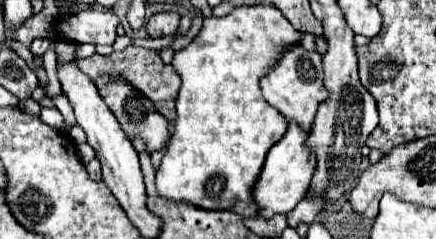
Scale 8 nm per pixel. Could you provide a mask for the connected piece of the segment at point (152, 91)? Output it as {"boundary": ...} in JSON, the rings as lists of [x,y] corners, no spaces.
{"boundary":[[[128,46],[126,50],[122,52],[112,52],[110,56],[100,56],[100,54],[94,54],[90,58],[76,58],[74,64],[90,78],[90,80],[96,80],[96,78],[102,78],[102,76],[110,76],[110,78],[120,78],[120,80],[126,80],[128,84],[132,84],[138,92],[142,92],[148,100],[152,100],[152,104],[156,106],[156,110],[168,118],[168,120],[174,120],[176,118],[176,110],[174,110],[174,104],[176,104],[176,94],[178,94],[178,88],[180,88],[180,76],[178,72],[174,70],[172,64],[164,64],[160,54],[156,50],[148,50],[148,48],[140,48],[140,46]]]}

